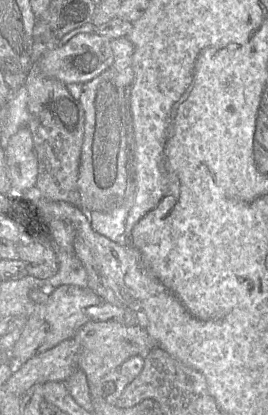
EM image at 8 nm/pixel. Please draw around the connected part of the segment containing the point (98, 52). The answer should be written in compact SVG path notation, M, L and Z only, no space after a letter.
M80 33L71 38L64 45L57 45L48 50L38 61L41 71L48 77L54 78L63 84L85 84L113 64L111 39L96 33Z

